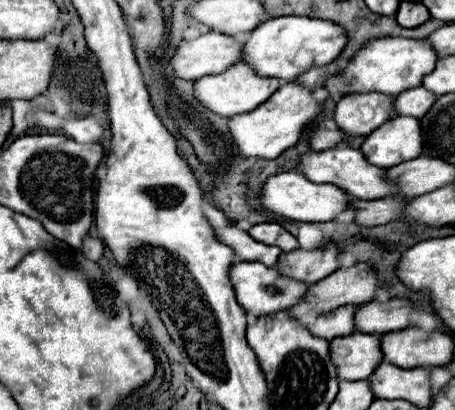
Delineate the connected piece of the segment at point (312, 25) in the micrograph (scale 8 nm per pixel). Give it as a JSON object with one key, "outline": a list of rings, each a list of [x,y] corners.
{"outline":[[[274,17],[252,31],[252,37],[244,45],[244,61],[262,77],[294,81],[310,67],[332,63],[344,51],[346,43],[348,37],[344,37],[344,29],[332,21],[314,17]]]}

